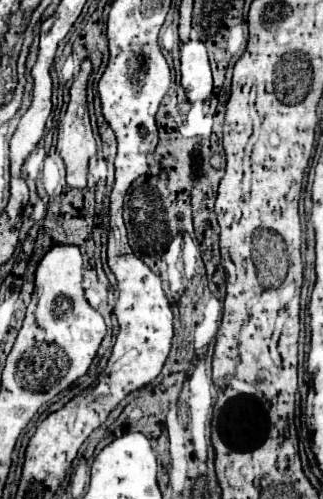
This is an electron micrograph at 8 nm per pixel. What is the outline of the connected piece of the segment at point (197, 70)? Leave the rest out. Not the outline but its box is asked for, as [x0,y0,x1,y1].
[181,41,213,103]

